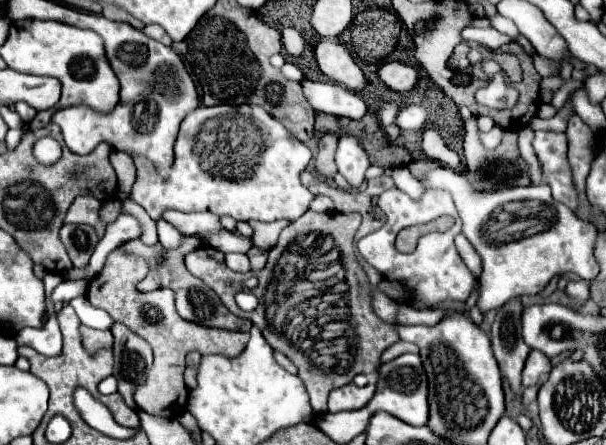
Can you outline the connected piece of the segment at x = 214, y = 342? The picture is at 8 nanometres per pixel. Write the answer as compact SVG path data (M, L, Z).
M114 250L104 270L90 282L86 298L96 308L106 308L106 312L116 320L122 322L128 330L144 338L152 350L154 350L154 366L148 374L148 380L144 386L138 386L134 400L140 408L146 408L150 414L160 416L178 416L186 406L186 384L184 384L184 370L186 370L186 356L194 350L200 354L220 354L234 358L238 356L244 346L248 344L248 336L244 332L226 332L218 328L204 328L192 322L182 320L176 314L172 290L160 288L154 292L138 292L136 282L140 282L148 274L148 266L142 258L136 258L132 254L124 254L120 250Z

